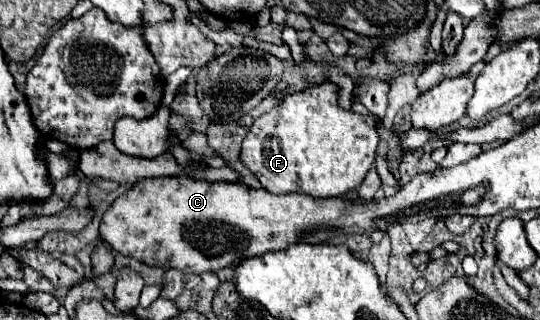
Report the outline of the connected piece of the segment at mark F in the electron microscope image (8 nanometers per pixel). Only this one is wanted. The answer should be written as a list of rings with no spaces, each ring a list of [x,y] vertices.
[[[325,82],[301,92],[285,94],[281,102],[267,114],[259,116],[247,138],[243,140],[241,160],[249,166],[249,170],[259,178],[265,190],[271,194],[309,194],[311,198],[329,198],[341,196],[353,188],[357,188],[377,156],[377,118],[375,116],[361,116],[353,110],[343,110],[339,106],[339,86],[333,82]]]

